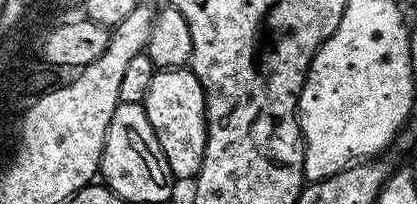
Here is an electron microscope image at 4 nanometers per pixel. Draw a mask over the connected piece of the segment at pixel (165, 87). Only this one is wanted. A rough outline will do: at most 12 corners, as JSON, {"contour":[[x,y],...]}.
{"contour":[[190,67],[156,71],[142,106],[172,177],[198,176],[207,107]]}

